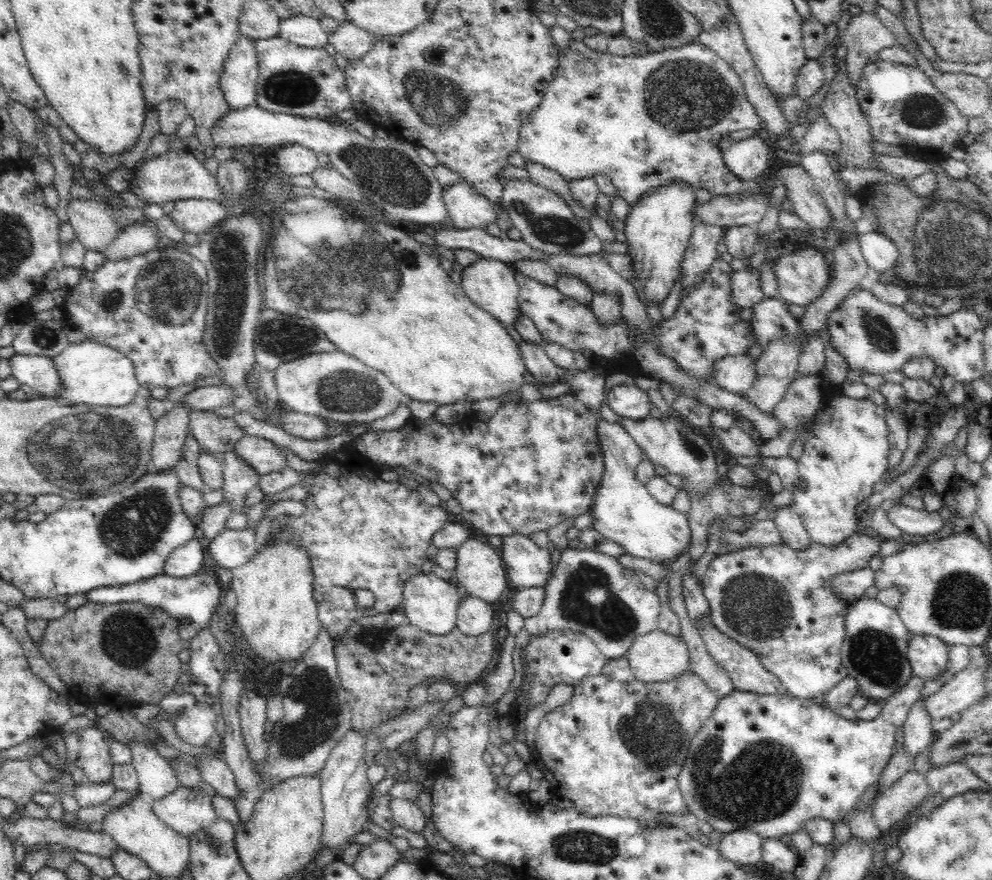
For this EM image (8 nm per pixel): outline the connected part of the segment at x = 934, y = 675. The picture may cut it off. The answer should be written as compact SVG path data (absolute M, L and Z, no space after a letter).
M910 636L908 661L914 675L924 682L941 679L950 668L949 648L950 646L936 636Z

